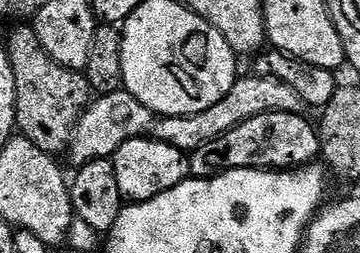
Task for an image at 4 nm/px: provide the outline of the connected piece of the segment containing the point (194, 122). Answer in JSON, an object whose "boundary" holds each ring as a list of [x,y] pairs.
{"boundary":[[[248,73],[247,76],[236,78],[233,89],[217,105],[209,105],[209,109],[201,109],[201,113],[192,115],[164,115],[156,118],[153,123],[154,138],[165,141],[184,153],[190,153],[201,145],[229,133],[237,125],[257,117],[261,113],[273,113],[274,111],[284,111],[285,113],[304,114],[305,104],[303,98],[298,95],[285,81],[277,81],[277,77],[265,77]]]}

